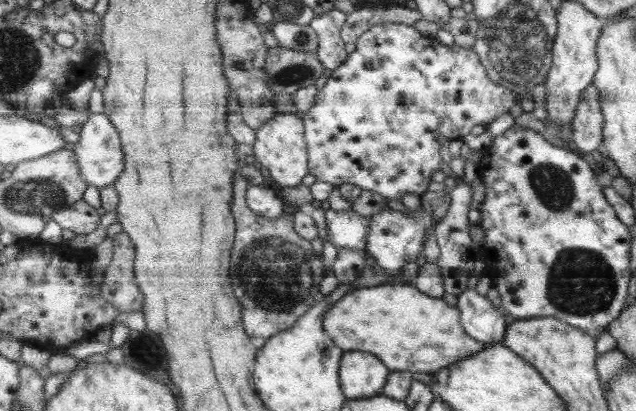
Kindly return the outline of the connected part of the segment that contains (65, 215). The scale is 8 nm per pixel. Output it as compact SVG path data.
M86 200L78 202L75 206L62 209L55 214L56 222L62 228L70 229L82 237L90 232L94 232L100 226L102 216L98 214L98 210L88 204Z

